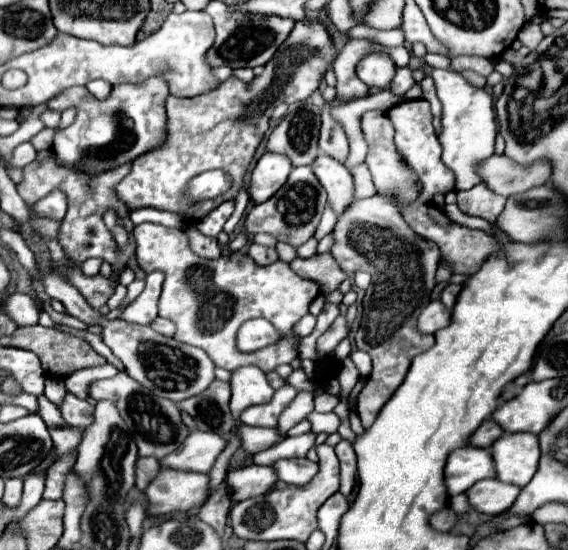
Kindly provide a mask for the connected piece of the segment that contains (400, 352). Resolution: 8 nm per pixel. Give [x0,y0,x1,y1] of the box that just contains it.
[331,196,441,428]

